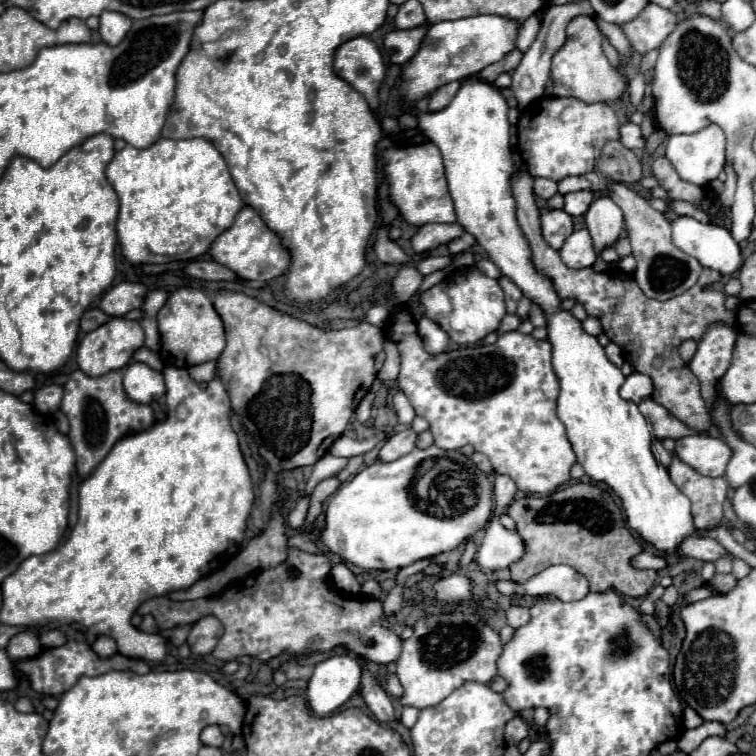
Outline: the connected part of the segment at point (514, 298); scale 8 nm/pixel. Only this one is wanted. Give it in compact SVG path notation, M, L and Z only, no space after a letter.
M501 277L499 279L499 285L501 285L501 289L505 291L505 303L507 303L507 313L515 313L515 309L517 309L517 303L519 303L519 299L521 299L521 291L517 289L517 285L513 285L507 277Z

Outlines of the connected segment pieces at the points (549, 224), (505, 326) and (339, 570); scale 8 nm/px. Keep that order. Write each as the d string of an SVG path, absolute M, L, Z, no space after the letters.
M547 211L541 215L541 233L545 243L559 251L565 239L573 233L573 221L565 211Z
M505 315L499 329L497 329L497 333L501 335L501 333L507 333L507 331L515 331L519 327L519 323L521 323L521 319L517 315Z
M337 563L337 565L333 565L333 569L331 569L329 575L331 575L333 585L335 585L339 591L343 591L343 593L353 593L353 595L361 591L359 581L357 581L355 575L347 569L345 563Z

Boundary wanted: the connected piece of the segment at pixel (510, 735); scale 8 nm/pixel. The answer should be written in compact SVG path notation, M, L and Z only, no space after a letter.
M515 715L513 721L509 721L509 725L505 725L505 741L509 745L517 745L527 735L529 735L529 727L519 715Z

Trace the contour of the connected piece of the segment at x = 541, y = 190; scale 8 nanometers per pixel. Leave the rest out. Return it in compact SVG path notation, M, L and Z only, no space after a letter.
M537 177L537 179L533 179L533 191L537 197L549 199L557 193L557 183L551 179L545 179L545 177Z

